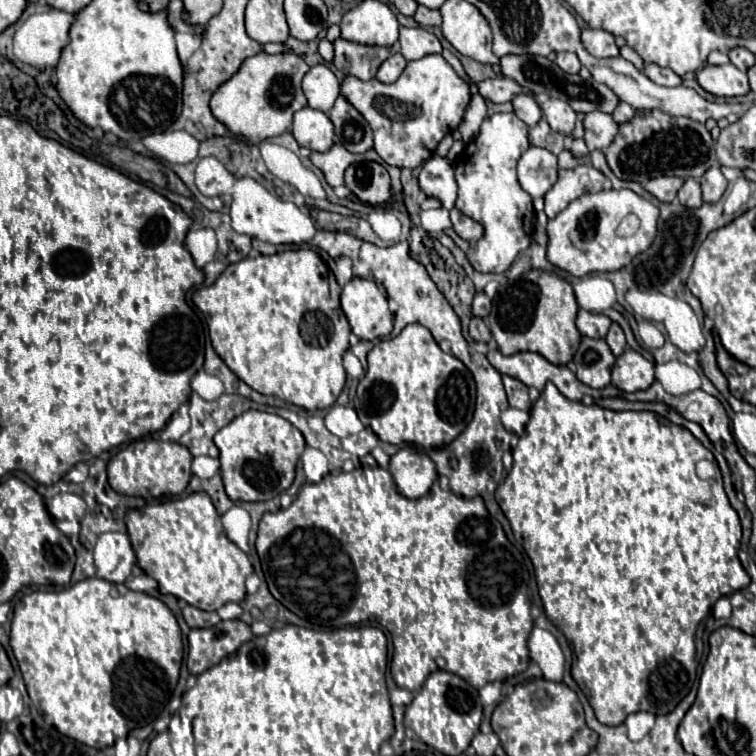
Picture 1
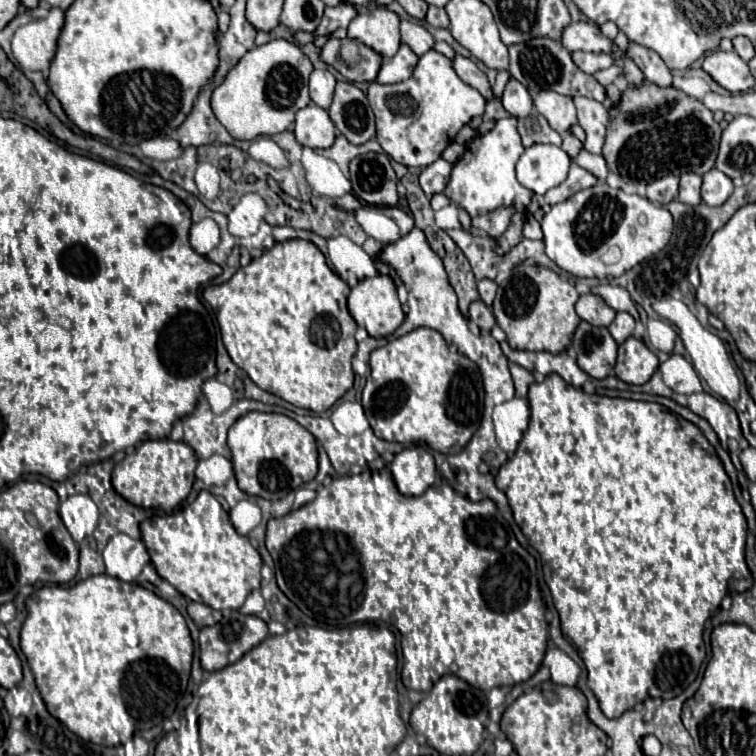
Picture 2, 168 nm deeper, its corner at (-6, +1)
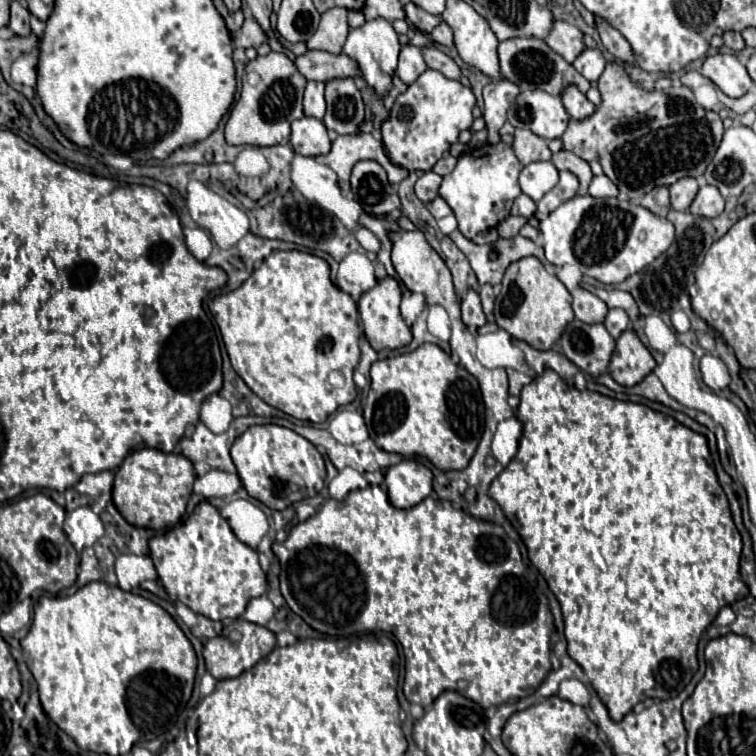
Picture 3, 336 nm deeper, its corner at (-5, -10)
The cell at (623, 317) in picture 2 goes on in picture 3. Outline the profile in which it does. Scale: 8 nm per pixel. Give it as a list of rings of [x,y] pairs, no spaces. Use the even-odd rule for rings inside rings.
[[[609,309],[603,325],[607,327],[607,331],[611,333],[611,337],[619,337],[625,329],[627,329],[627,323],[629,323],[629,317],[625,315],[625,311],[621,309]]]

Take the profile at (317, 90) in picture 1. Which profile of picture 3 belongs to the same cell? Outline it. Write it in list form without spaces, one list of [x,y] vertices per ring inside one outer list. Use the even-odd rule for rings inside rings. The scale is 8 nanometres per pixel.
[[[307,81],[305,97],[303,97],[303,111],[305,111],[305,115],[315,117],[315,119],[323,119],[323,115],[325,115],[323,87],[325,87],[325,83],[321,83],[321,81]]]

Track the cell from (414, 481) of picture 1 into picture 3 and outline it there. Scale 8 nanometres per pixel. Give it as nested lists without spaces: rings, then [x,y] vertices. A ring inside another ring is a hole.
[[[401,461],[387,469],[385,487],[389,501],[399,509],[409,509],[421,503],[433,491],[431,471],[417,461]]]

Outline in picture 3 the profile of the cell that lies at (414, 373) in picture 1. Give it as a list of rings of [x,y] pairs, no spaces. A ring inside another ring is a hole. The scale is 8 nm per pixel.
[[[423,343],[417,351],[389,357],[373,363],[371,367],[371,391],[363,407],[363,417],[369,429],[369,437],[389,453],[403,457],[427,457],[437,469],[465,469],[471,461],[485,427],[485,407],[477,379],[463,367],[455,365],[451,357],[433,343]]]

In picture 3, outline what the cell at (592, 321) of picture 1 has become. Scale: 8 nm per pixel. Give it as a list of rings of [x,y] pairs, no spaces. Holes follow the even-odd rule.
[[[581,287],[573,289],[571,295],[573,295],[573,311],[577,319],[581,319],[583,323],[601,323],[605,319],[605,311],[609,309],[597,295]]]

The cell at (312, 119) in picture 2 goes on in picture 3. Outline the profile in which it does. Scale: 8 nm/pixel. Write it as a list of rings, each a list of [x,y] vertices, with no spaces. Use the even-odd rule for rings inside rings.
[[[303,117],[291,123],[291,147],[299,155],[325,155],[329,153],[331,141],[327,137],[327,129],[323,121],[313,117]]]

